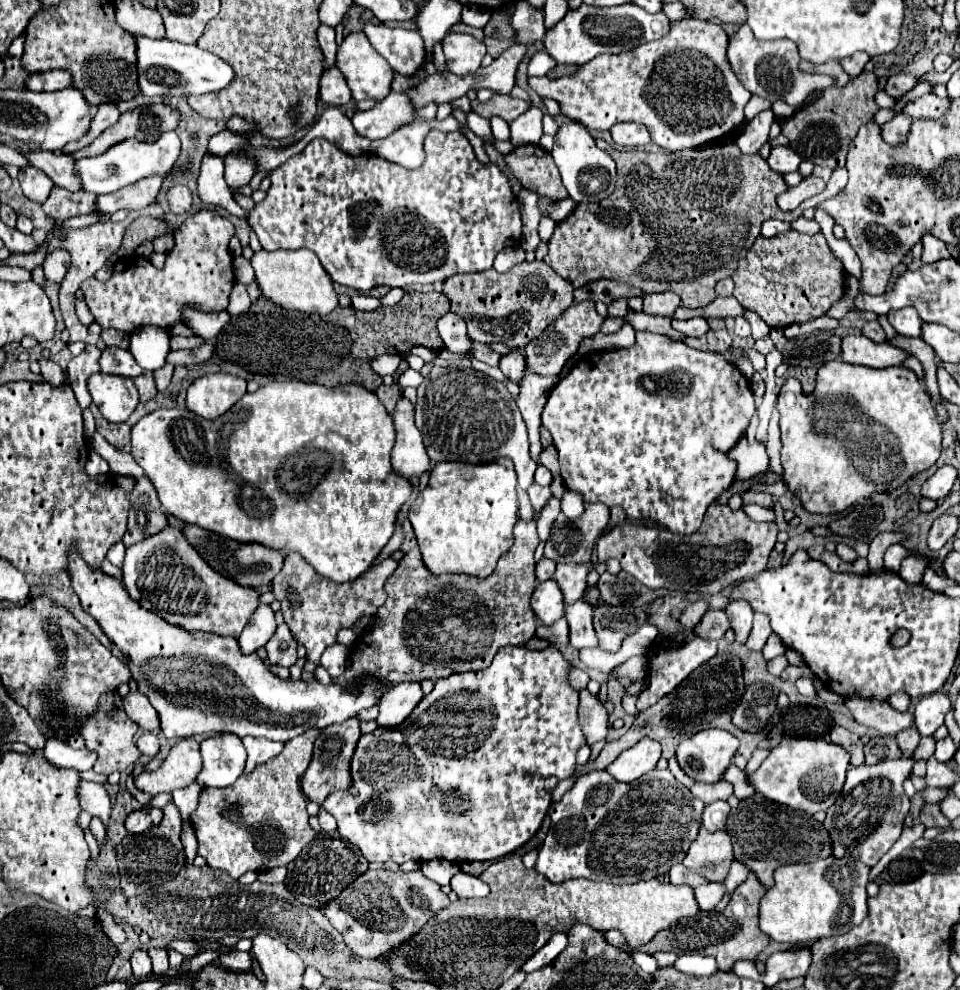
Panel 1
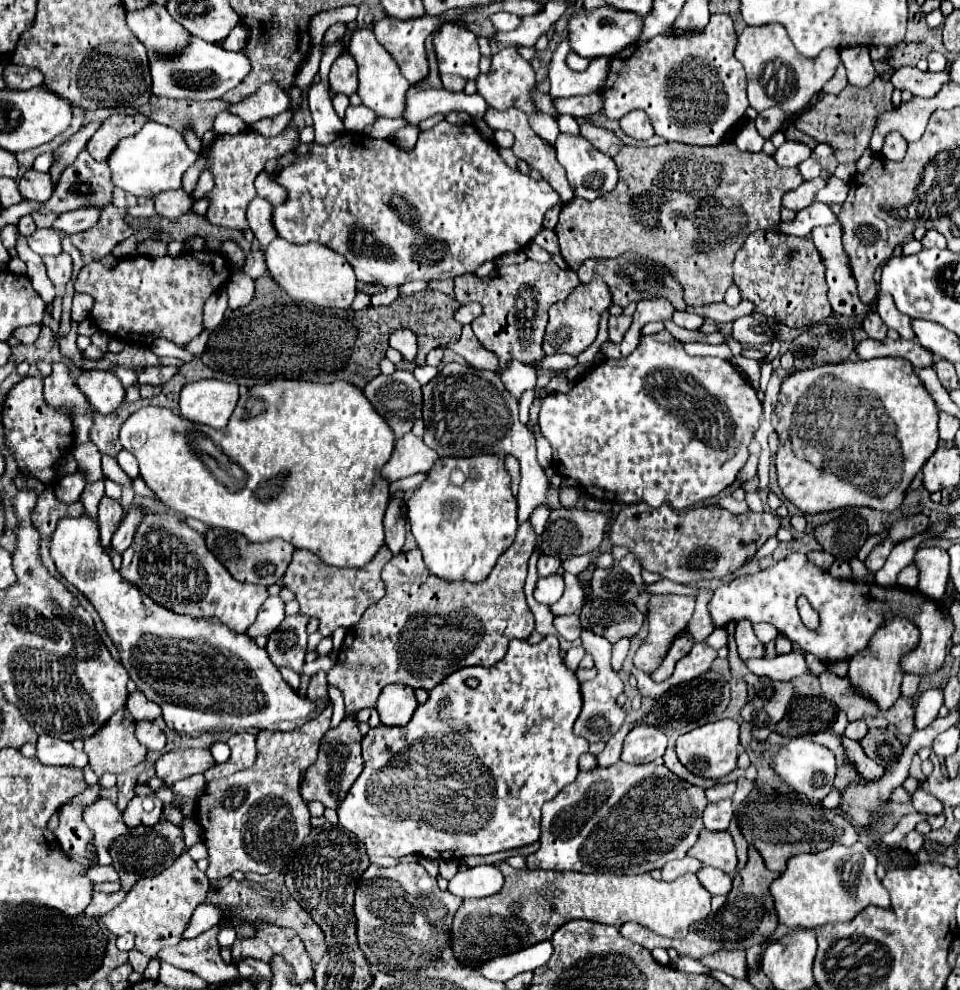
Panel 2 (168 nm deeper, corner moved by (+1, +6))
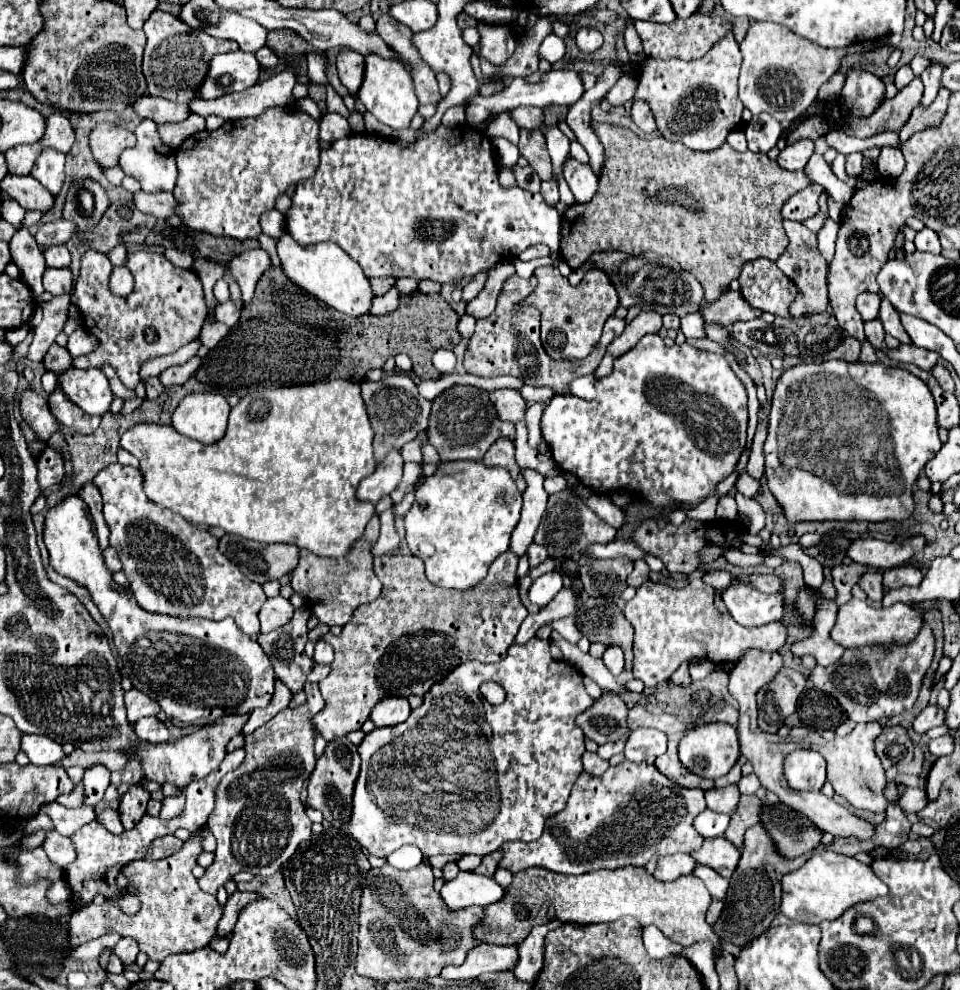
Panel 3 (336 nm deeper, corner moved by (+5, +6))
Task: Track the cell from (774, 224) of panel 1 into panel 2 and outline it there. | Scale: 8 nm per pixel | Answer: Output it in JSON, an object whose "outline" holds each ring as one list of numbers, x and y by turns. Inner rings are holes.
{"outline":[[815,202,813,206,797,212,795,220,791,224,781,224,781,232,785,235,806,237,810,236,813,228,827,226,833,222,835,222,833,212,827,206]]}

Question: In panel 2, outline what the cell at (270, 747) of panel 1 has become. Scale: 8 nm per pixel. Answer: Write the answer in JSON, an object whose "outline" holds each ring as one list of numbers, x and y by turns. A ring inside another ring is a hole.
{"outline":[[239,732,233,734,227,740,229,748,231,748,231,760,227,760,227,764,217,764,215,768,205,772,205,782,209,784,211,780,217,780,221,776,231,776,243,768,249,768,255,758,257,758,257,750,255,750,255,736,249,732]]}

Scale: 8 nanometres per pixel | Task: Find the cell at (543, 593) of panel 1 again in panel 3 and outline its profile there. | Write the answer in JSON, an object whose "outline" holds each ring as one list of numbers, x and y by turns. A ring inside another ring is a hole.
{"outline":[[559,572,543,574,537,580,533,580,529,588,529,600,537,606,547,606,561,588,563,588,563,580]]}

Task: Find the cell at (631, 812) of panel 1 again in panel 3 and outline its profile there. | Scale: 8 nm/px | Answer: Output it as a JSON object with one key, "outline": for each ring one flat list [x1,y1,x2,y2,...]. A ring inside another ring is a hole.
{"outline":[[625,760,611,766,601,776,583,772,573,784,567,806,547,818,543,836,527,844,507,844,507,848,501,848,503,858,499,866,511,870,513,874,533,866,559,874,645,866,651,858,701,848,703,836,693,828,693,820,705,808,701,788,683,788,679,784,671,786,671,782,655,766]]}

